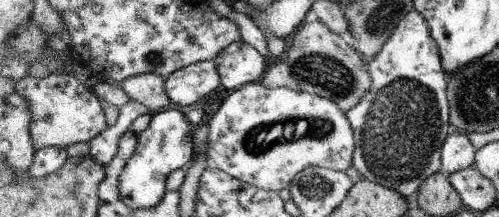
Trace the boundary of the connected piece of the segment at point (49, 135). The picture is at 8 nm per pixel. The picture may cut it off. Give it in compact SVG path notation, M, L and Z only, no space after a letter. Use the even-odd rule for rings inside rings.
M53 74L43 79L26 77L20 80L16 89L18 94L30 100L34 114L32 138L35 139L37 151L46 146L67 148L73 144L88 145L111 127L102 106L102 98L98 98L96 91L92 92L90 87L72 74Z

